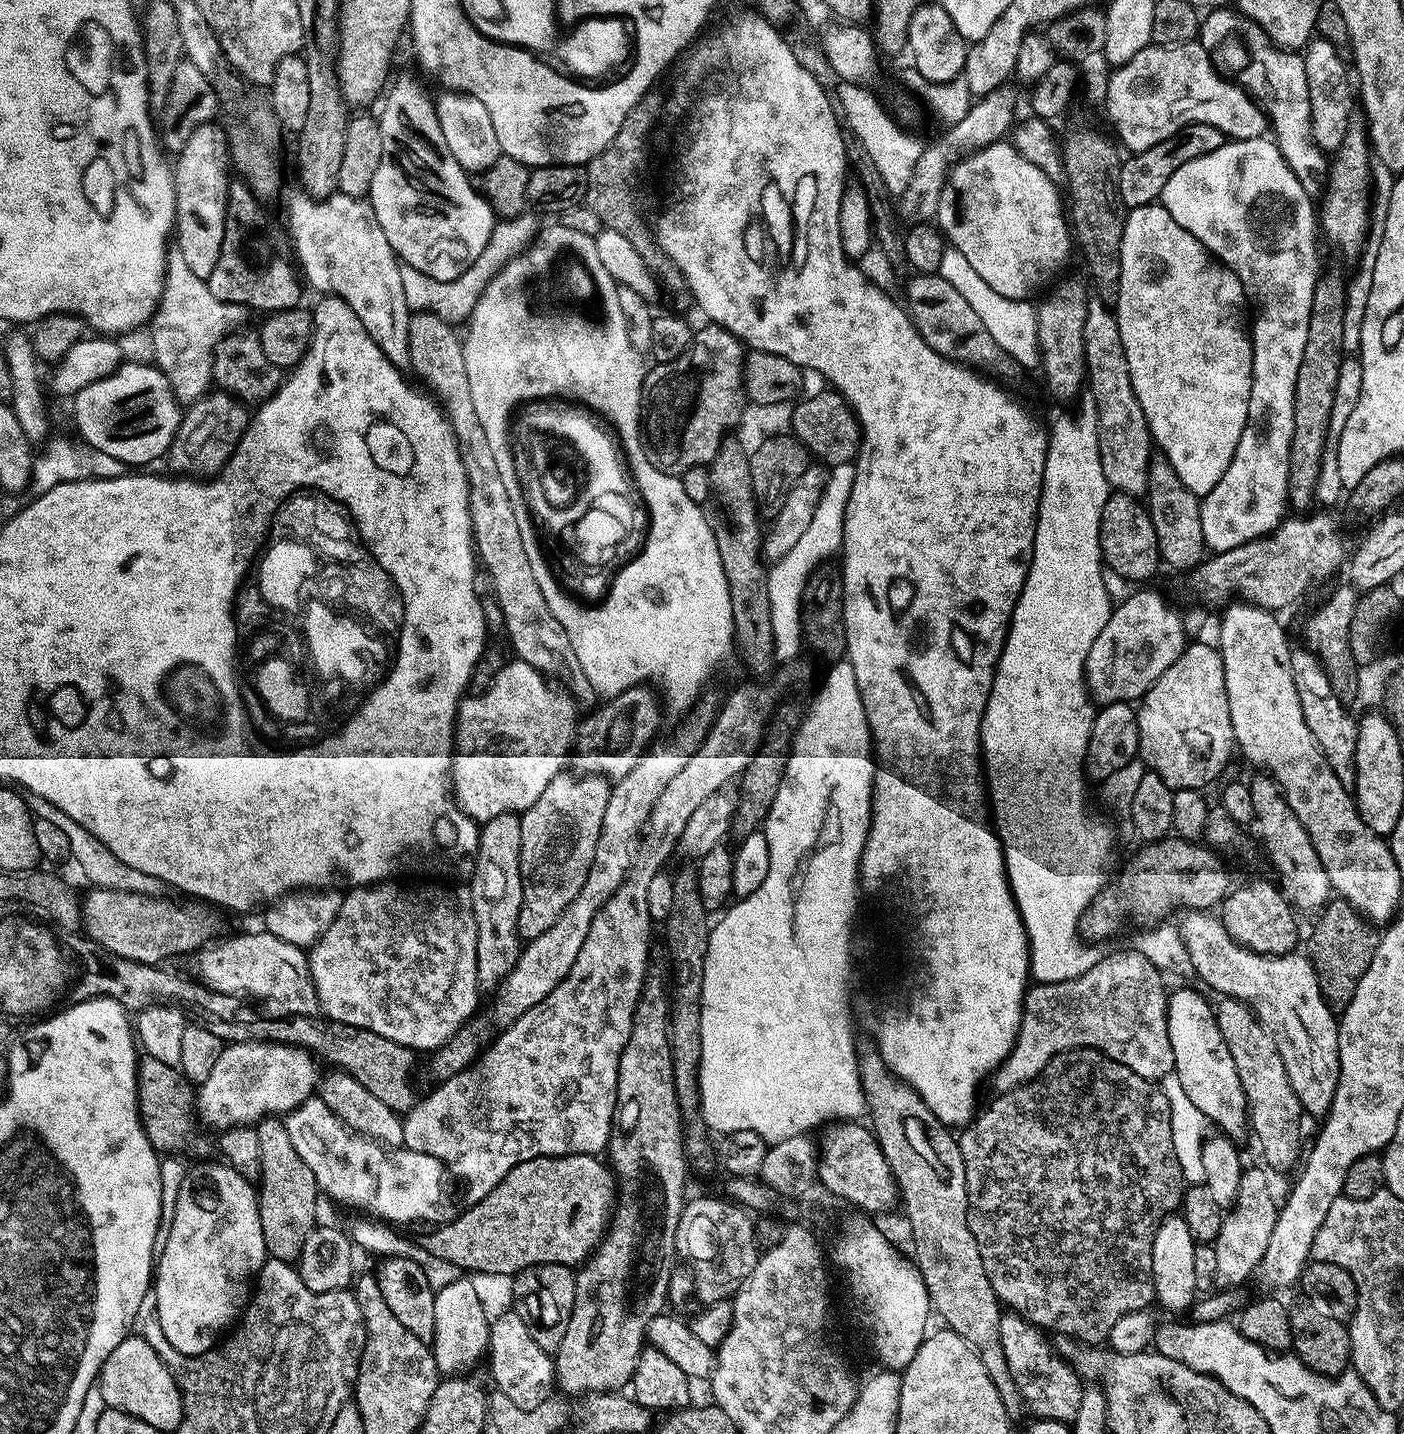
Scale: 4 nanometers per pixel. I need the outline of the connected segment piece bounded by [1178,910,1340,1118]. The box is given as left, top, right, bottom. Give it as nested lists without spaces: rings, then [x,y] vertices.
[[[1188,910],[1183,915],[1178,927],[1190,950],[1193,973],[1200,975],[1206,987],[1221,992],[1221,997],[1241,1000],[1256,1013],[1257,1020],[1272,1033],[1301,1109],[1317,1118],[1327,1116],[1340,1073],[1338,1020],[1320,993],[1312,961],[1296,952],[1267,956],[1250,950],[1234,942],[1219,915],[1211,911]]]

